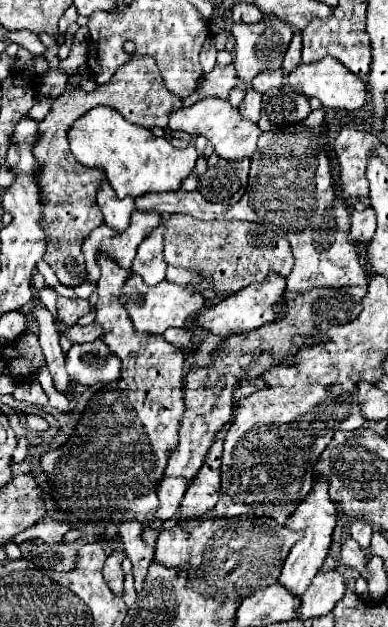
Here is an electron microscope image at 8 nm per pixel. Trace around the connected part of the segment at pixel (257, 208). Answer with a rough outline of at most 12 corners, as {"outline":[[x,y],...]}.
{"outline":[[317,109],[261,133],[237,205],[199,191],[135,207],[277,229],[291,293],[367,287]]}

